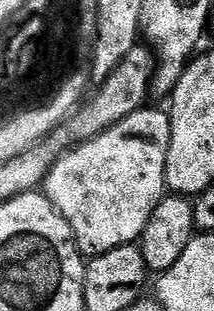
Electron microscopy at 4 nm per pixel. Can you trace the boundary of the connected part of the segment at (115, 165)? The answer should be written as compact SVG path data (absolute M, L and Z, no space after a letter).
M146 106L94 140L69 149L49 171L43 191L71 226L86 257L137 244L155 206L167 195L165 171L171 142L168 111Z

